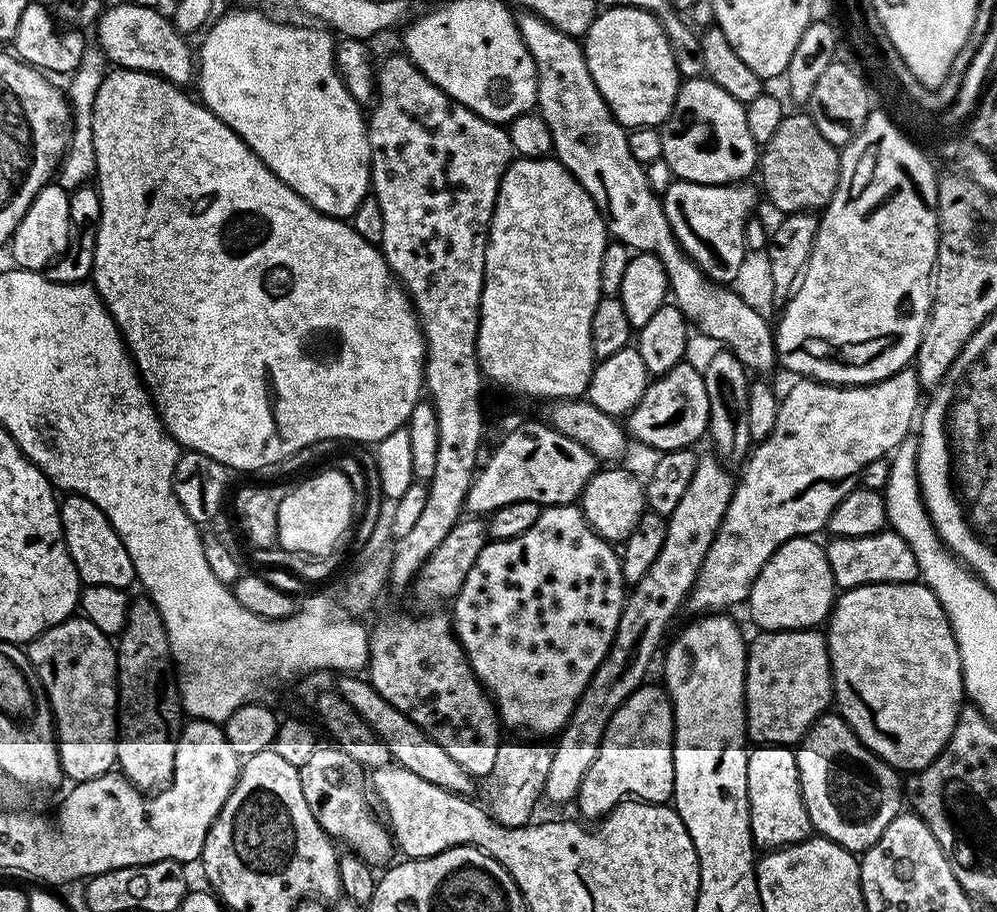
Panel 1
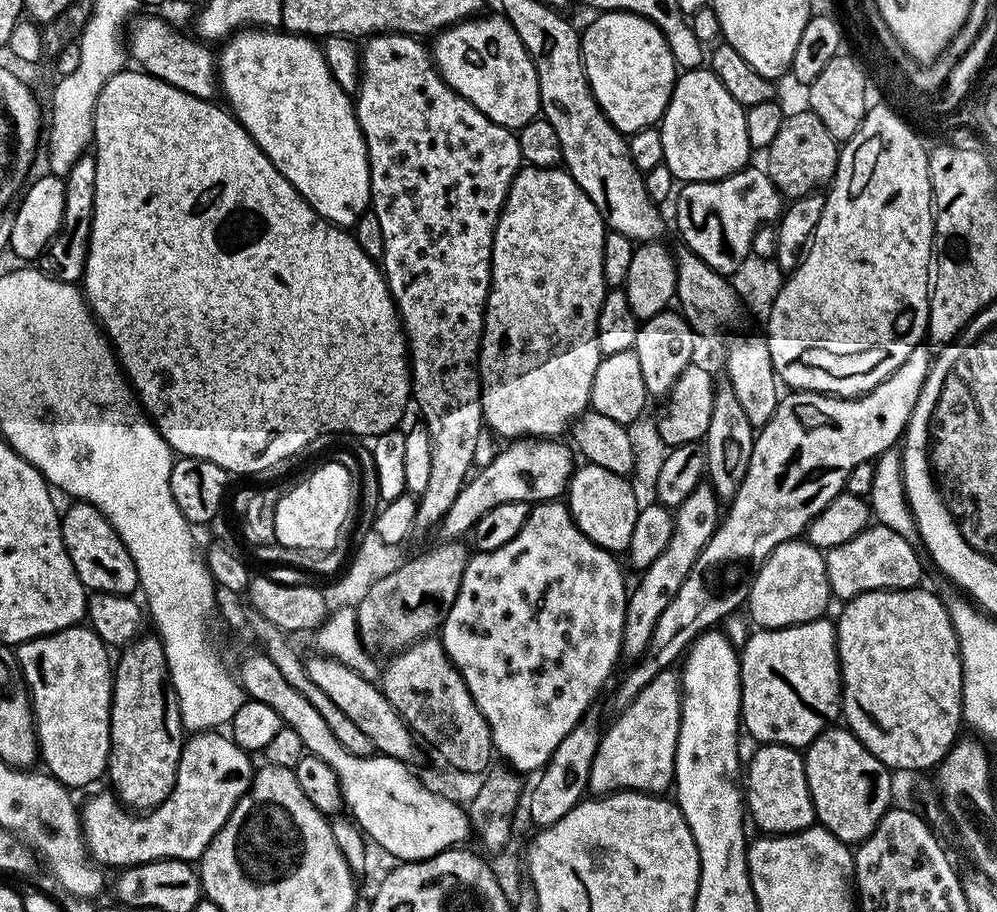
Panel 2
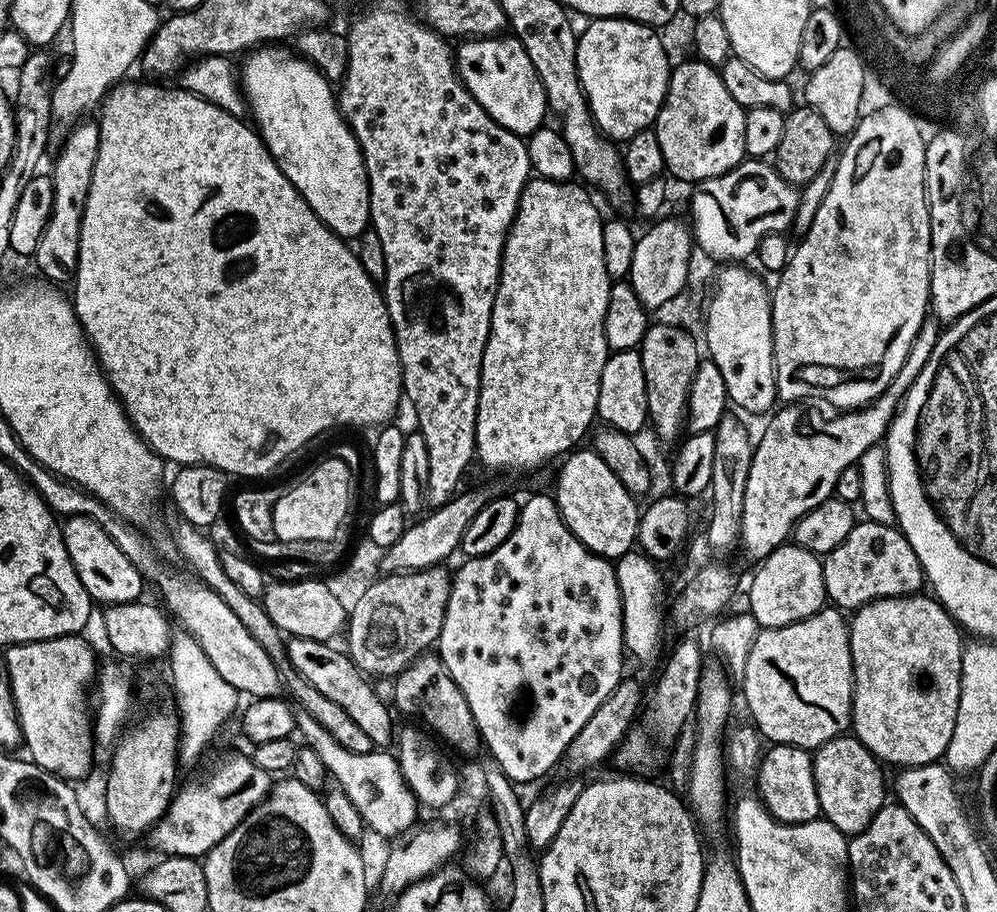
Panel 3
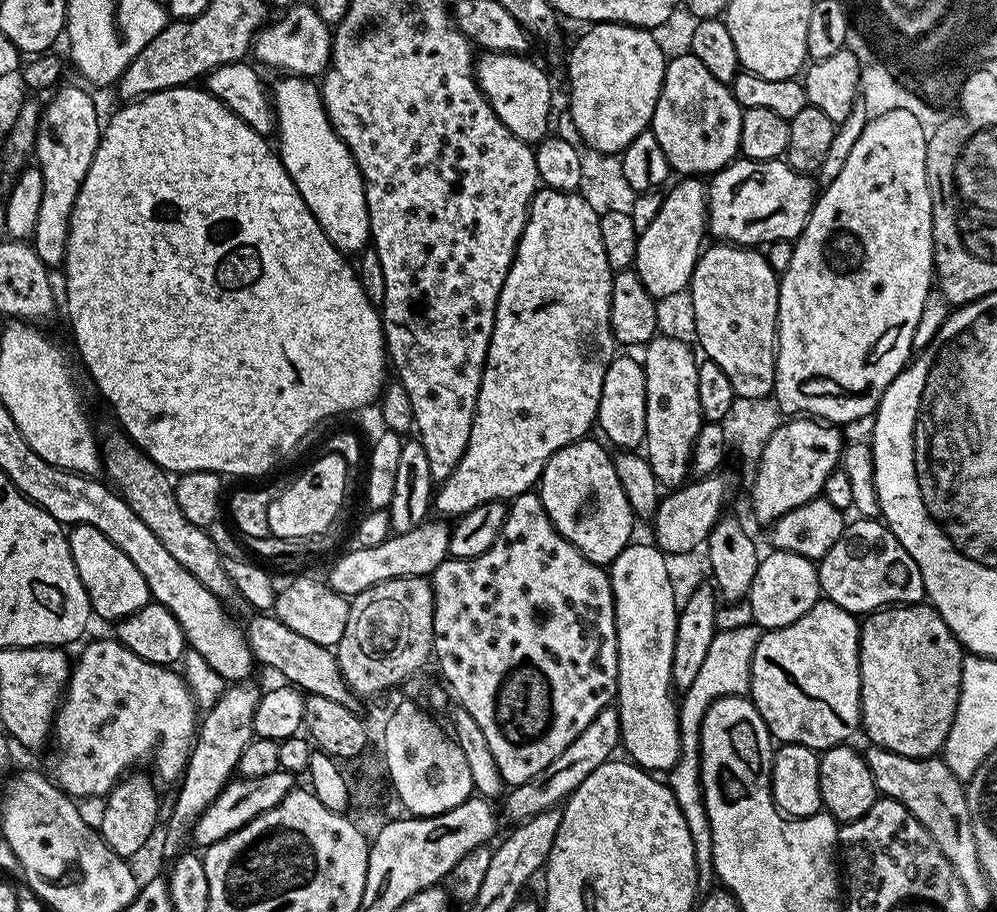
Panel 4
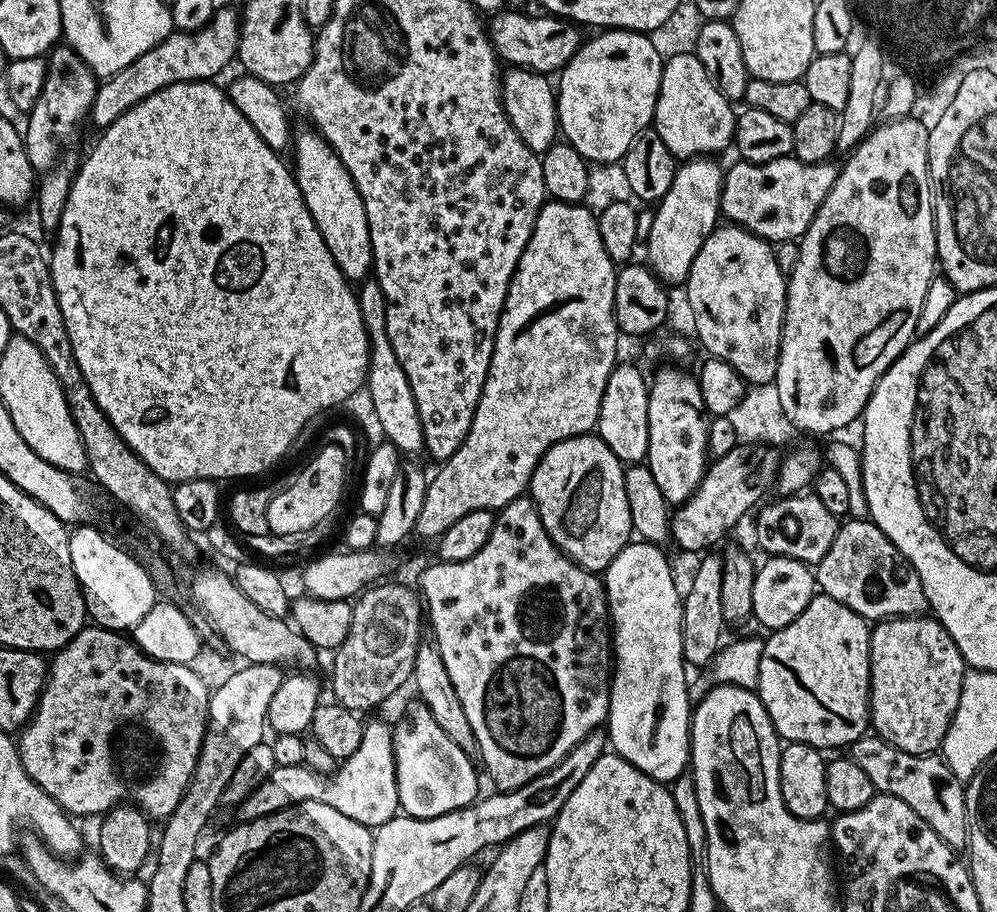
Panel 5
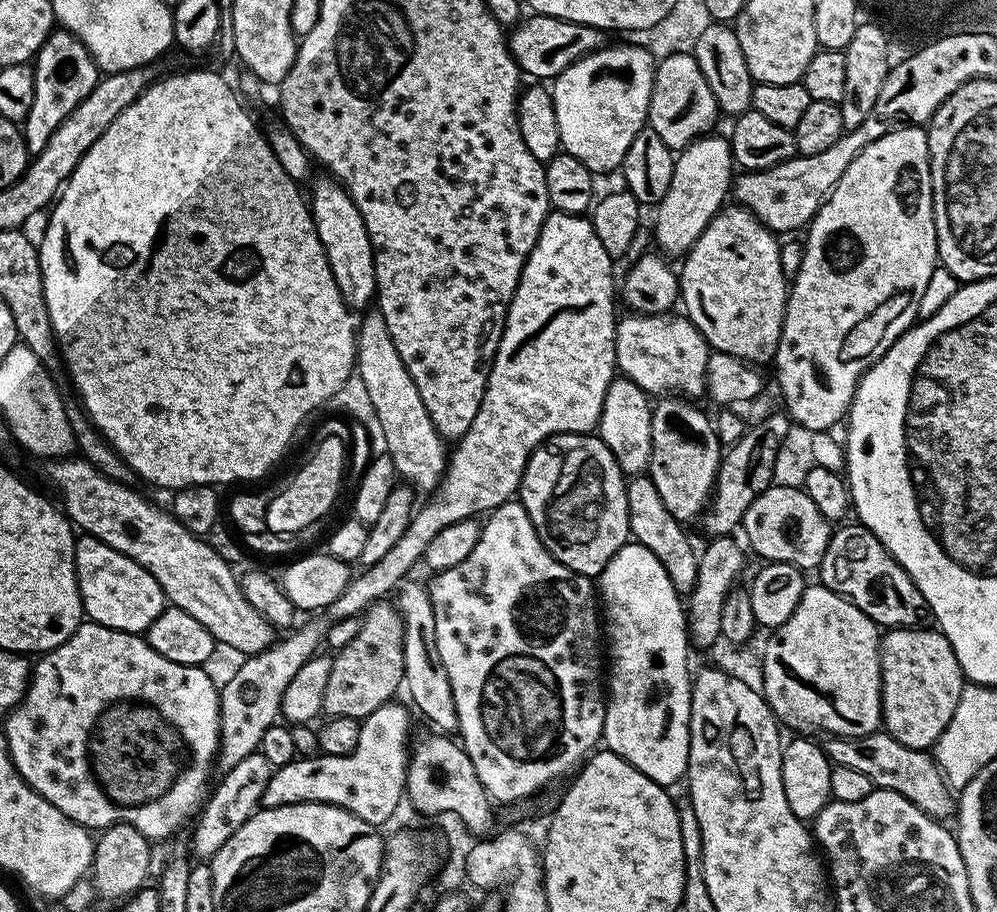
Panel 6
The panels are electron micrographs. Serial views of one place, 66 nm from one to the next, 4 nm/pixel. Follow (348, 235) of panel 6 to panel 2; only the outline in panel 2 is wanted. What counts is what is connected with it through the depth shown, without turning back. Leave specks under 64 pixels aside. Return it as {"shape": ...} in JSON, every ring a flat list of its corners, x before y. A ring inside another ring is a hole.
{"shape":[[250,28,241,30,236,35,228,37,227,40,223,41,221,48,224,49,219,49,218,52,218,88,222,96,228,99,226,101,227,107,232,115,236,117,236,121,250,134,250,138,254,138,256,145,266,154,266,158,270,158,270,162,276,169,284,175,286,182,290,182,290,186,294,186,294,190,298,190,298,194,302,199,322,219,329,220,337,228,351,229,358,222,358,218,369,211,370,208,372,187,370,186,370,170,368,169,368,151,366,150,364,135,358,126,353,97,349,93,344,92,342,86,338,86,338,82,324,57,323,47,310,36,293,36,279,30]]}

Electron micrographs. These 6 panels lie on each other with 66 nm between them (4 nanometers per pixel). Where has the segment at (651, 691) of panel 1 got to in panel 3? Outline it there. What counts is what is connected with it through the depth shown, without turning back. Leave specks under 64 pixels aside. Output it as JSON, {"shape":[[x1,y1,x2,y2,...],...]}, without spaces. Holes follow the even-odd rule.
{"shape":[[680,640,672,648,672,653,668,656,668,661,664,664,664,669,660,672,660,677,656,680,656,685,646,696,646,707,642,712,642,720,644,716,644,728,633,726,629,729,626,737,620,741,619,747,614,753,614,761,616,760,617,769,623,770,628,774,648,774,651,768,656,768,660,764,660,752,651,744,651,740,661,740,662,743,671,745,680,737,680,731,686,727,686,723,693,715,696,699,698,698,698,686,700,685,700,674,706,667,704,656,700,653,700,644,696,640]]}

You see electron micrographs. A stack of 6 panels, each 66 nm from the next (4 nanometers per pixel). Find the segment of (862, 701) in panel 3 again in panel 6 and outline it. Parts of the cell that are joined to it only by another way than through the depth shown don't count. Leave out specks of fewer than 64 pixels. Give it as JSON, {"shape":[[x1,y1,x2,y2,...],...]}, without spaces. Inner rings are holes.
{"shape":[[932,626,887,629,880,642,880,677,883,731,902,742,902,746,931,749,946,730,950,718,954,718,954,706,958,706,958,698,966,683,964,671,958,666,958,658,944,633]]}

